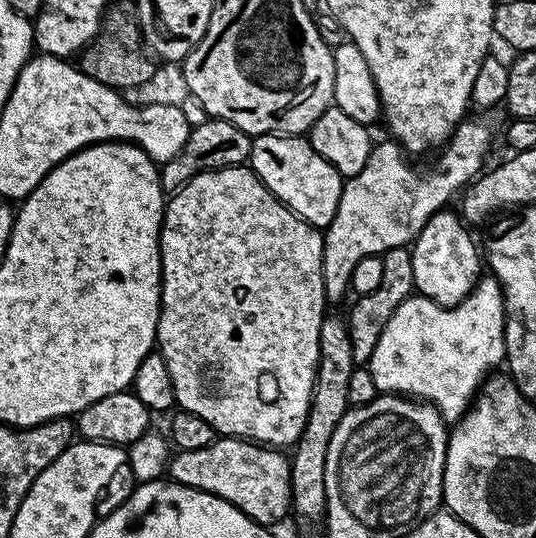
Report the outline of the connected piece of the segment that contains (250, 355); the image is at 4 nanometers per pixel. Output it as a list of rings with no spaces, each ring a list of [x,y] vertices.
[[[240,166],[237,168],[218,168],[217,170],[209,170],[197,174],[191,181],[180,188],[166,201],[163,209],[163,228],[159,232],[159,253],[161,254],[161,262],[163,263],[163,283],[159,285],[159,325],[155,331],[155,339],[157,341],[157,350],[165,358],[165,366],[169,366],[169,374],[173,377],[173,390],[175,391],[176,405],[182,411],[189,414],[197,414],[197,418],[205,418],[205,422],[209,422],[209,426],[213,426],[213,430],[219,436],[237,436],[245,440],[253,440],[264,446],[274,446],[280,450],[286,449],[288,446],[294,446],[301,438],[301,430],[305,430],[305,418],[309,414],[309,406],[311,405],[311,395],[313,394],[313,386],[315,385],[315,367],[317,366],[317,358],[319,357],[319,331],[321,330],[321,322],[325,315],[325,297],[323,294],[323,232],[314,228],[311,224],[306,224],[297,214],[293,214],[283,205],[282,202],[275,197],[263,183],[259,181],[259,175],[251,171],[250,167]]]

